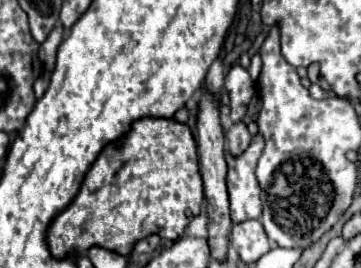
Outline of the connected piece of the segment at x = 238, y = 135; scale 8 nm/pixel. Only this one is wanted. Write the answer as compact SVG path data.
M244 123L232 125L230 131L226 133L226 149L228 149L228 153L232 157L242 155L246 151L246 147L250 145L250 141L252 141L252 137L250 137L250 133L248 133Z

